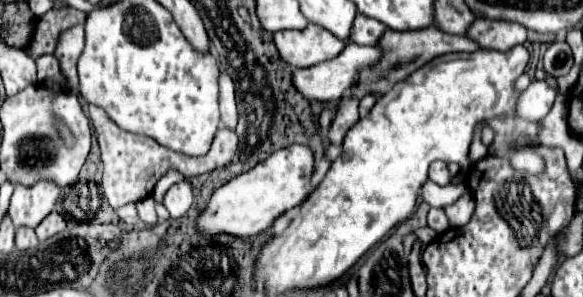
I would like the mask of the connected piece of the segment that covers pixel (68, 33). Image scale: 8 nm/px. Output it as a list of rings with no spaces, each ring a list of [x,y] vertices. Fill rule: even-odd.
[[[84,23],[80,25],[74,25],[70,29],[66,29],[60,39],[58,39],[58,49],[54,51],[56,59],[60,61],[60,71],[64,73],[66,77],[66,83],[72,91],[78,89],[78,71],[76,71],[76,65],[78,65],[78,59],[84,51],[84,45],[86,45],[86,39],[84,39]]]

